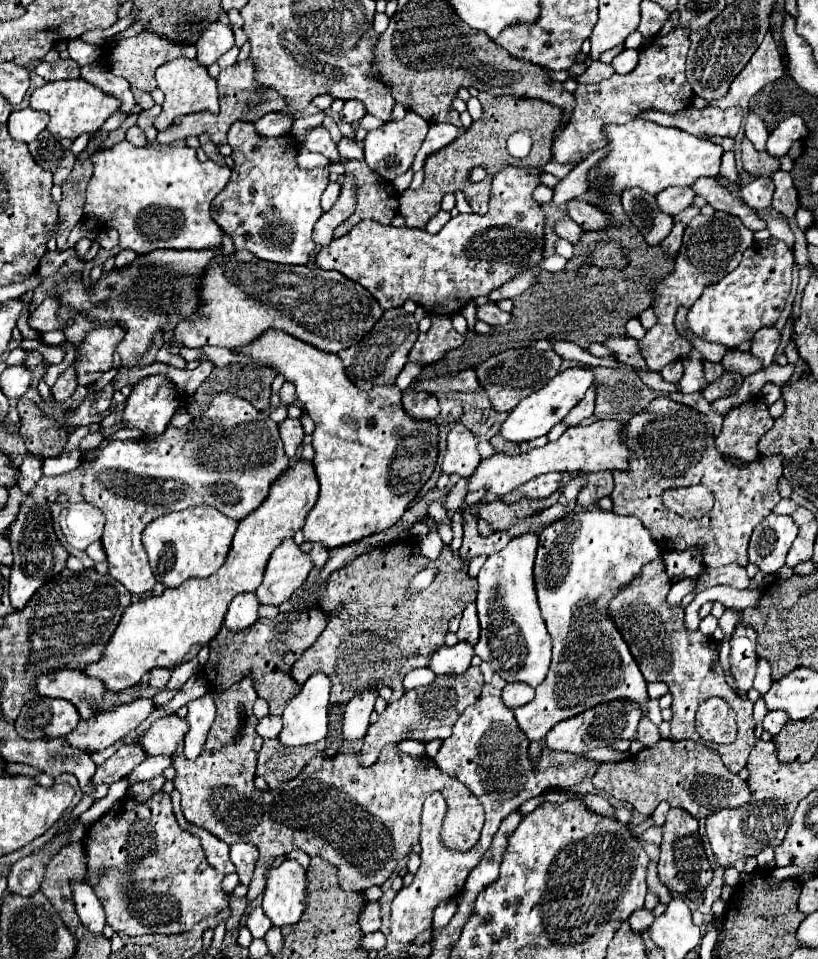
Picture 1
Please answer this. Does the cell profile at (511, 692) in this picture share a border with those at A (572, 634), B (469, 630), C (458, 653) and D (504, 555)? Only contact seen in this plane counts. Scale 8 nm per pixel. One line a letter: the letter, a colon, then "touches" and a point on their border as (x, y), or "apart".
A: touches (528, 702)
B: apart
C: apart
D: touches (522, 683)

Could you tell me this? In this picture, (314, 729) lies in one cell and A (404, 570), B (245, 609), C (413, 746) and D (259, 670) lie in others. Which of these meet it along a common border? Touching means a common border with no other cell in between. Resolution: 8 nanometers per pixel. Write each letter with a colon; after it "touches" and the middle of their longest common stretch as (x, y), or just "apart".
A: touches (329, 681)
B: apart
C: apart
D: touches (291, 699)

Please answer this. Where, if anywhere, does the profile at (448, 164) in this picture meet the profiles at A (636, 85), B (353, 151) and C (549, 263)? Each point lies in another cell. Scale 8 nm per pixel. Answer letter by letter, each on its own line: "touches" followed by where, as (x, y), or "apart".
A: touches (552, 143)
B: apart
C: apart

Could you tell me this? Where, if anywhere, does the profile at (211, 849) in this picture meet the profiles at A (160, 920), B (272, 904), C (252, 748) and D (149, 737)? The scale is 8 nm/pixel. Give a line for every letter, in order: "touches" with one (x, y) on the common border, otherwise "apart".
A: touches (193, 835)
B: apart
C: touches (194, 823)
D: apart

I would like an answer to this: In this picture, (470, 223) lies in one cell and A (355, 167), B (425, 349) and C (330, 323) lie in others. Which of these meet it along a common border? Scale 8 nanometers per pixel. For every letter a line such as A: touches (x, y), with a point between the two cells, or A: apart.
A: touches (361, 221)
B: touches (441, 314)
C: touches (357, 283)

